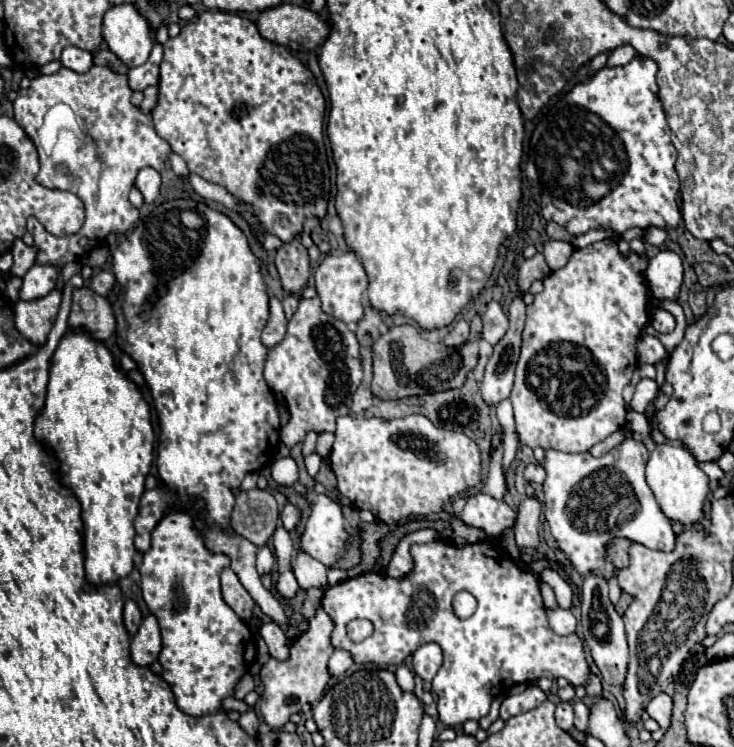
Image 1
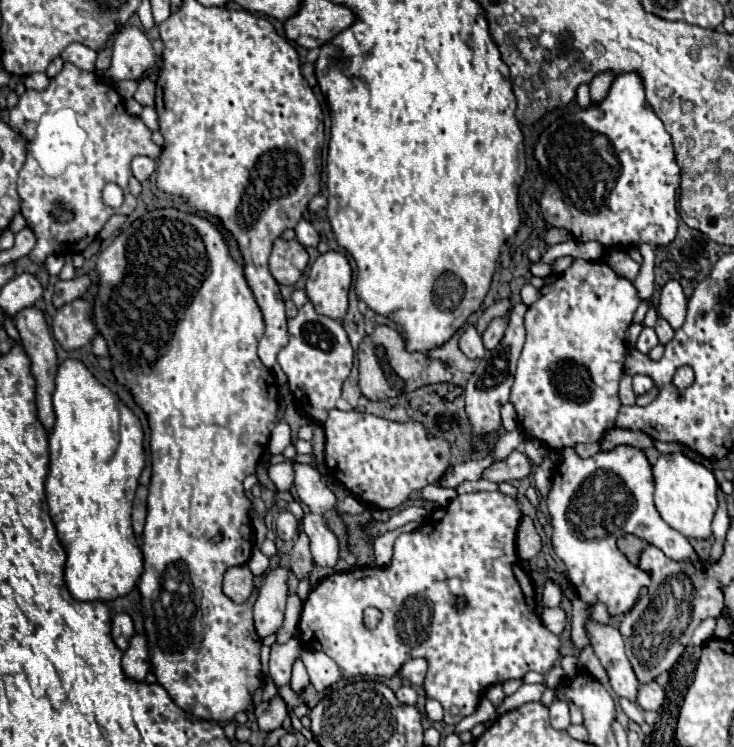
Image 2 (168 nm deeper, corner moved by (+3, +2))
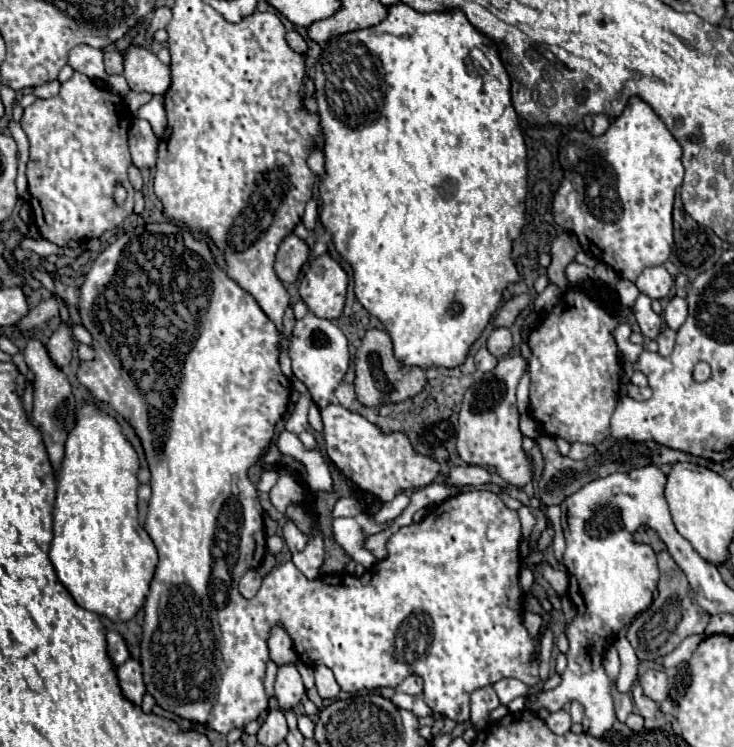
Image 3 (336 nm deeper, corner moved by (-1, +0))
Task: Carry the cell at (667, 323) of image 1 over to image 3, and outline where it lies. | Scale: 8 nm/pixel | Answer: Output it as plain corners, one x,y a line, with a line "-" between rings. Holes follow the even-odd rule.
663,328
661,334
659,334
659,338
657,338
657,344
659,344
659,354
663,354
663,356
671,354
671,350
675,346
675,330

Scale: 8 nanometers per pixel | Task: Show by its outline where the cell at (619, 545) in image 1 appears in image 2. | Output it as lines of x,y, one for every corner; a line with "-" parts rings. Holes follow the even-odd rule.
625,534
625,536
621,536
621,538
617,540
617,546
619,546
619,550
629,558
631,564
637,564
643,548
647,548
649,544
647,544
645,540
633,536
633,534

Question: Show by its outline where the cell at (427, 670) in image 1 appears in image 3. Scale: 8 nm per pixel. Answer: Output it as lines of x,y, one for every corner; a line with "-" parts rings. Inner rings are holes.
409,674
399,686
397,686
399,692
405,692
405,694
423,694
423,678
421,676
415,676
415,674

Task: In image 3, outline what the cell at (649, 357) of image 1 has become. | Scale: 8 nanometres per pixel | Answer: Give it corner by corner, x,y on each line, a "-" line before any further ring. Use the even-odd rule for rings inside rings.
639,294
639,298
635,300
635,306
633,306
633,314
637,318
637,324
643,332
643,336
649,340
655,340
661,330
661,316
653,312
651,298
647,294

